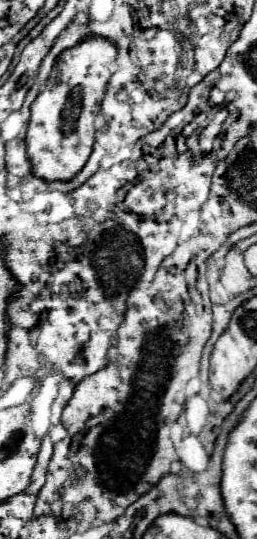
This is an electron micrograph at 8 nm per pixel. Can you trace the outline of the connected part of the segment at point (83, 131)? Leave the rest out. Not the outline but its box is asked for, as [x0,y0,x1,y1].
[26,37,114,183]

